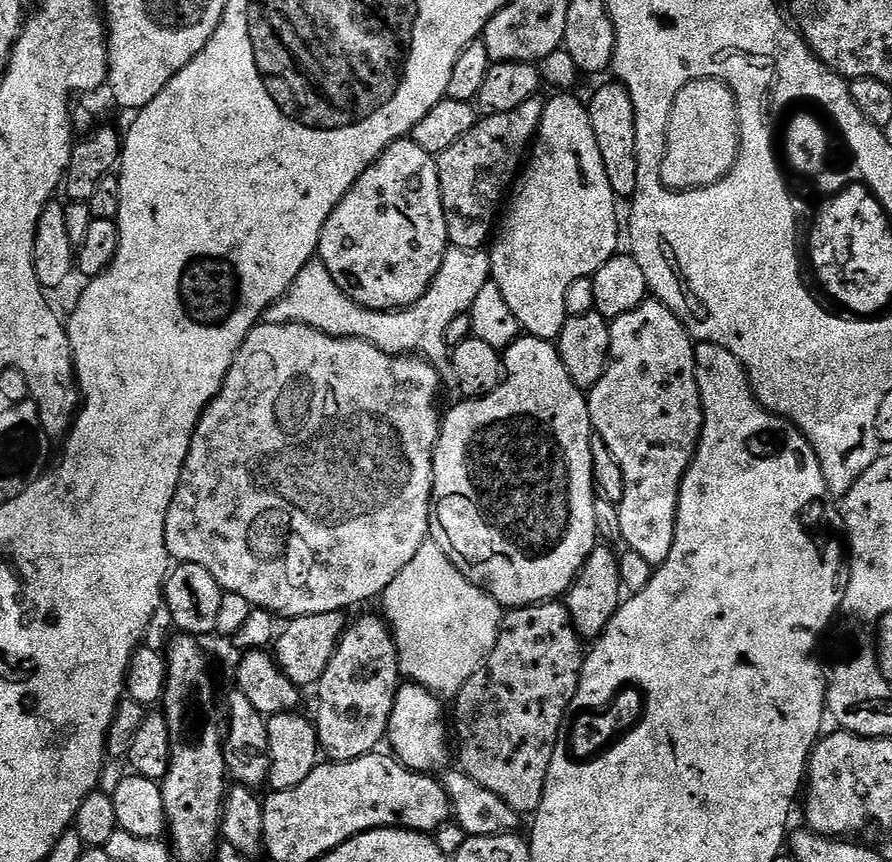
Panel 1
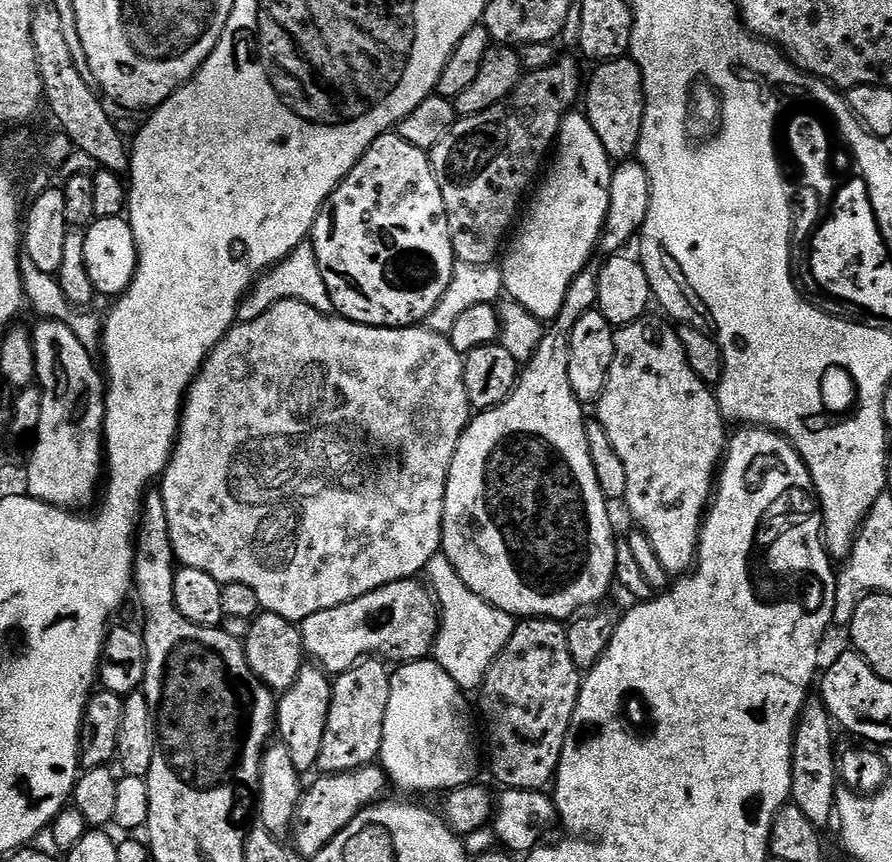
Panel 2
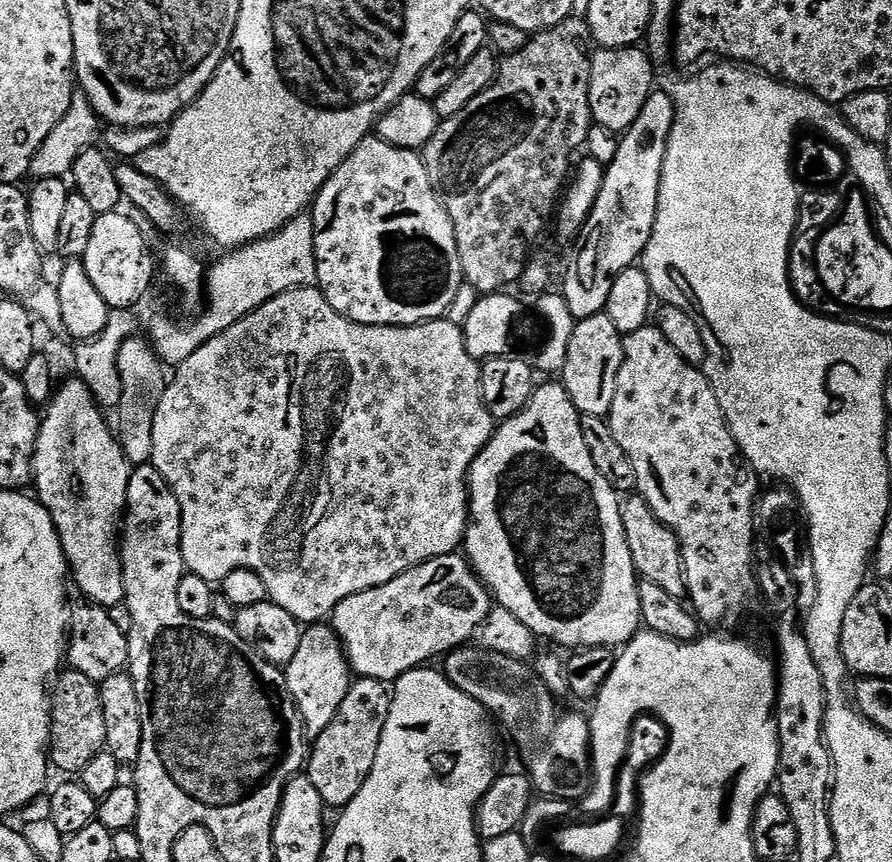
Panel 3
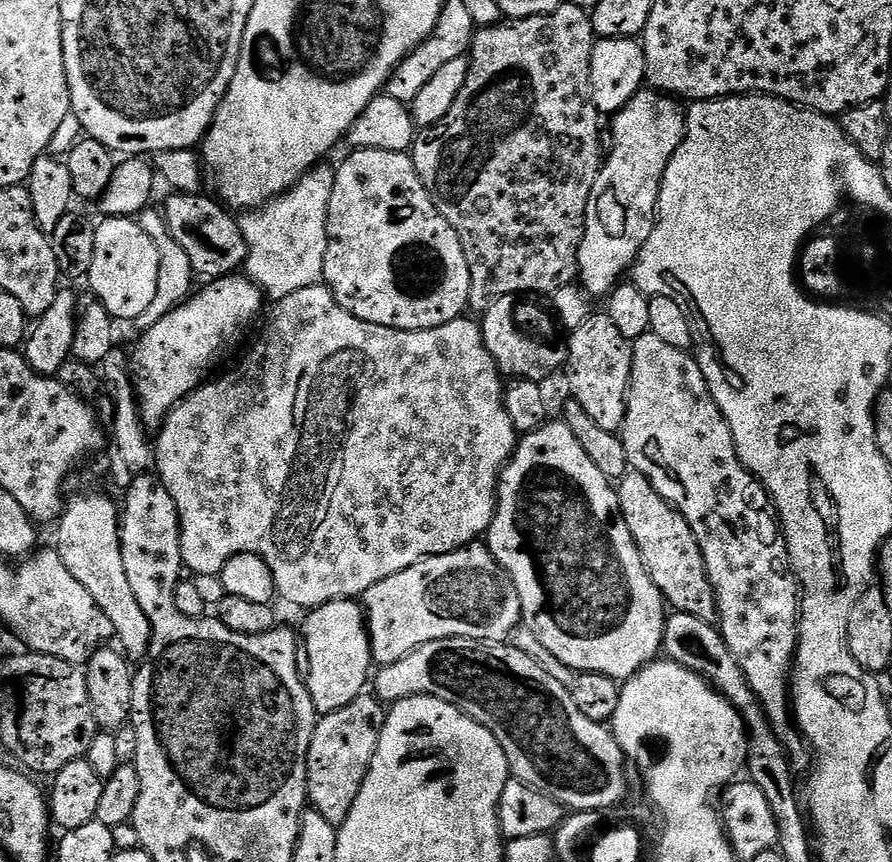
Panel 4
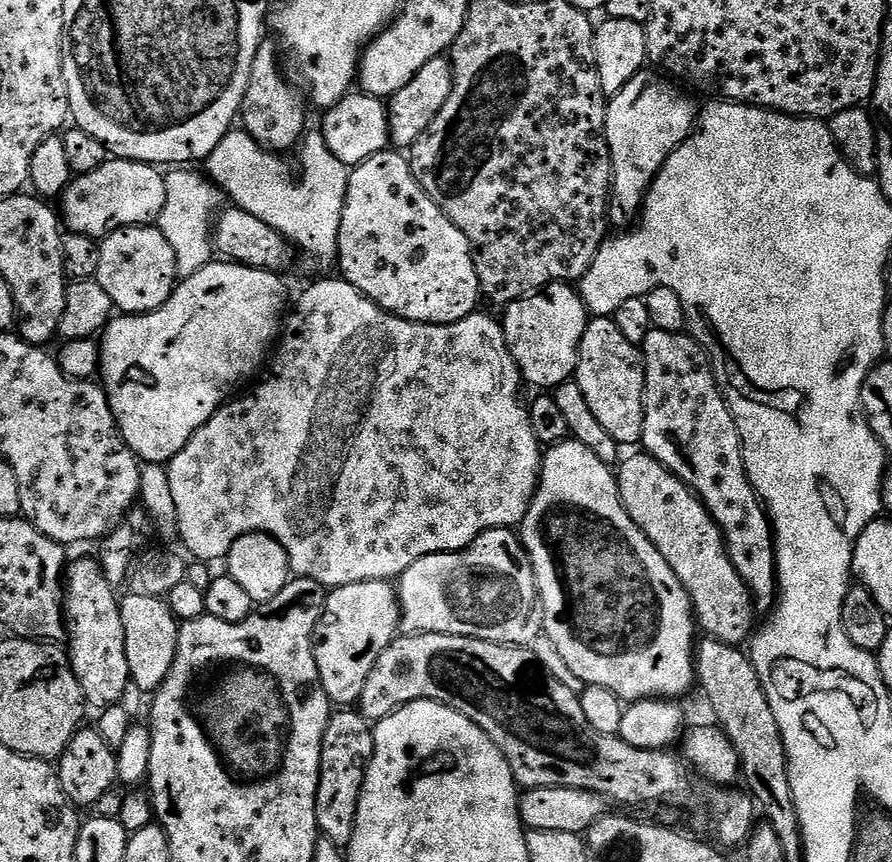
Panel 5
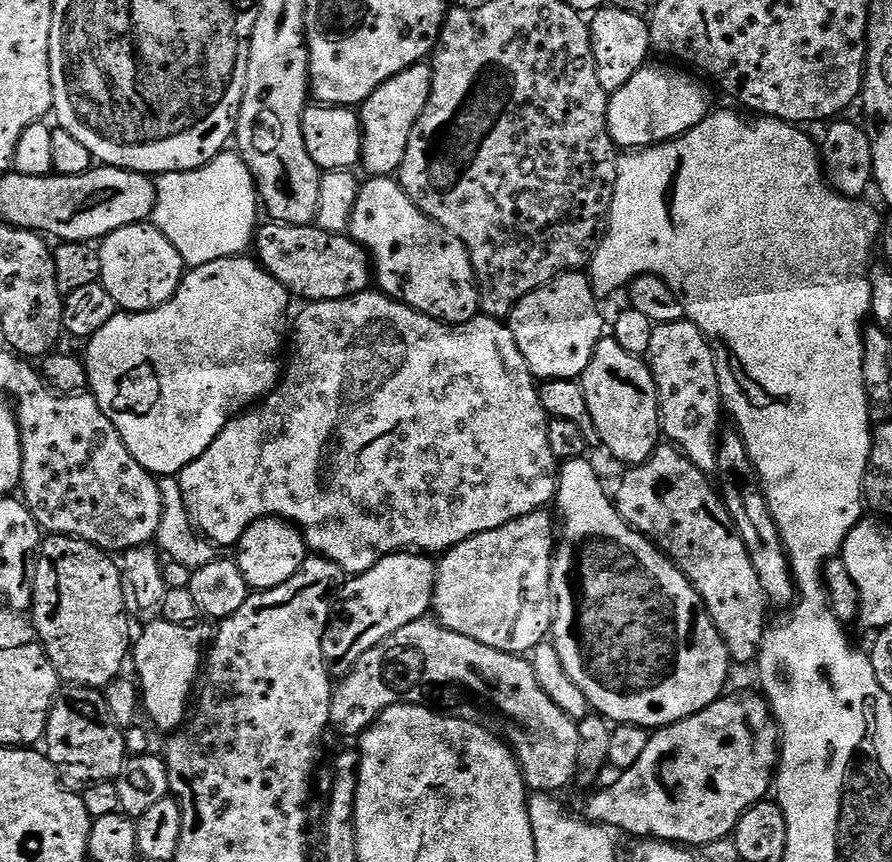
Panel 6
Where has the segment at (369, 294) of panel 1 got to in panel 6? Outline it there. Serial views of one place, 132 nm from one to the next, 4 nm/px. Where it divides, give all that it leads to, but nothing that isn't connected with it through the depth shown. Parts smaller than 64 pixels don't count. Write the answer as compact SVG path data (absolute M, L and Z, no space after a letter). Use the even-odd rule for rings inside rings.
M373 176L360 185L360 199L352 214L350 235L368 251L374 261L374 280L379 291L393 300L401 300L406 306L418 310L446 324L465 324L481 315L480 286L468 248L441 224L435 224L418 206L414 206L399 179L391 176Z

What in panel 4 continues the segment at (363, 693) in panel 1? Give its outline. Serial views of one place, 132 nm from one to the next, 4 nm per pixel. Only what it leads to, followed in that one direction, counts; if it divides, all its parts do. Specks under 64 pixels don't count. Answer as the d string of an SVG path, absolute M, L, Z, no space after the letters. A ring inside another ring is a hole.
M362 694L354 698L354 702L342 706L342 710L323 713L316 721L310 750L306 754L308 802L337 830L344 825L346 818L350 818L350 810L354 810L354 802L358 802L362 782L366 782L370 762L374 762L378 750L385 715L385 705L375 695Z

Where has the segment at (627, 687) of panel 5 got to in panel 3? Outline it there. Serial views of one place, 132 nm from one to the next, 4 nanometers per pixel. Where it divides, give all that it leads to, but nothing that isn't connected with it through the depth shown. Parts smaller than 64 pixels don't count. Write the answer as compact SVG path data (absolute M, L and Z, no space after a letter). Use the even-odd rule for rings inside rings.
M541 383L530 398L528 405L516 416L503 421L493 431L490 442L474 458L472 468L468 471L468 529L464 531L462 545L463 555L479 576L484 587L492 593L492 599L499 607L510 610L518 622L524 623L541 641L553 640L567 650L582 648L619 649L633 640L642 628L642 602L640 601L641 577L636 574L634 558L630 558L630 546L626 542L626 530L622 526L621 497L615 488L602 478L598 466L594 466L594 458L590 458L590 450L586 447L586 438L582 438L580 425L581 412L576 409L570 394L563 383Z

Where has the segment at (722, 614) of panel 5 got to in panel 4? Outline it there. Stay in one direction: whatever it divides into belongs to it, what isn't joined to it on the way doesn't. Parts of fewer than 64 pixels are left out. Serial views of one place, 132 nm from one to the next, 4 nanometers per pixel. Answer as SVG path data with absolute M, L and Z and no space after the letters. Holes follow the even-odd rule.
M629 470L619 480L616 493L626 526L630 526L630 534L642 554L646 570L650 578L654 578L654 586L658 586L665 601L677 612L715 617L718 612L716 591L712 589L698 538L694 538L694 530L690 530L684 515L635 470Z

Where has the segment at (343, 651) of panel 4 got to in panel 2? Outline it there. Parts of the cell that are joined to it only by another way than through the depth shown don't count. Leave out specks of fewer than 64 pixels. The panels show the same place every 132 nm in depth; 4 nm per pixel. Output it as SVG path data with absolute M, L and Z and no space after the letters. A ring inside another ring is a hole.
M312 662L305 663L292 689L279 697L276 705L278 736L286 750L290 750L290 758L294 758L294 766L302 774L313 771L318 754L322 754L322 734L326 734L326 718L330 714L331 701L332 680L329 673Z

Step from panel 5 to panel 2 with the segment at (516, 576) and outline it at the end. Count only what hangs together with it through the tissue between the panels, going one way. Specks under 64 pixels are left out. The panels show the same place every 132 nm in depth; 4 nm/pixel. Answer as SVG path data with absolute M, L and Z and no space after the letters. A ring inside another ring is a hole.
M413 578L390 582L342 606L334 606L330 610L318 610L318 614L310 614L310 618L299 621L298 627L307 659L315 662L329 674L339 674L350 670L361 660L375 657L377 654L385 661L396 660L395 662L400 664L410 664L414 660L425 659L433 651L436 634L440 631L440 610L431 591L419 579Z

